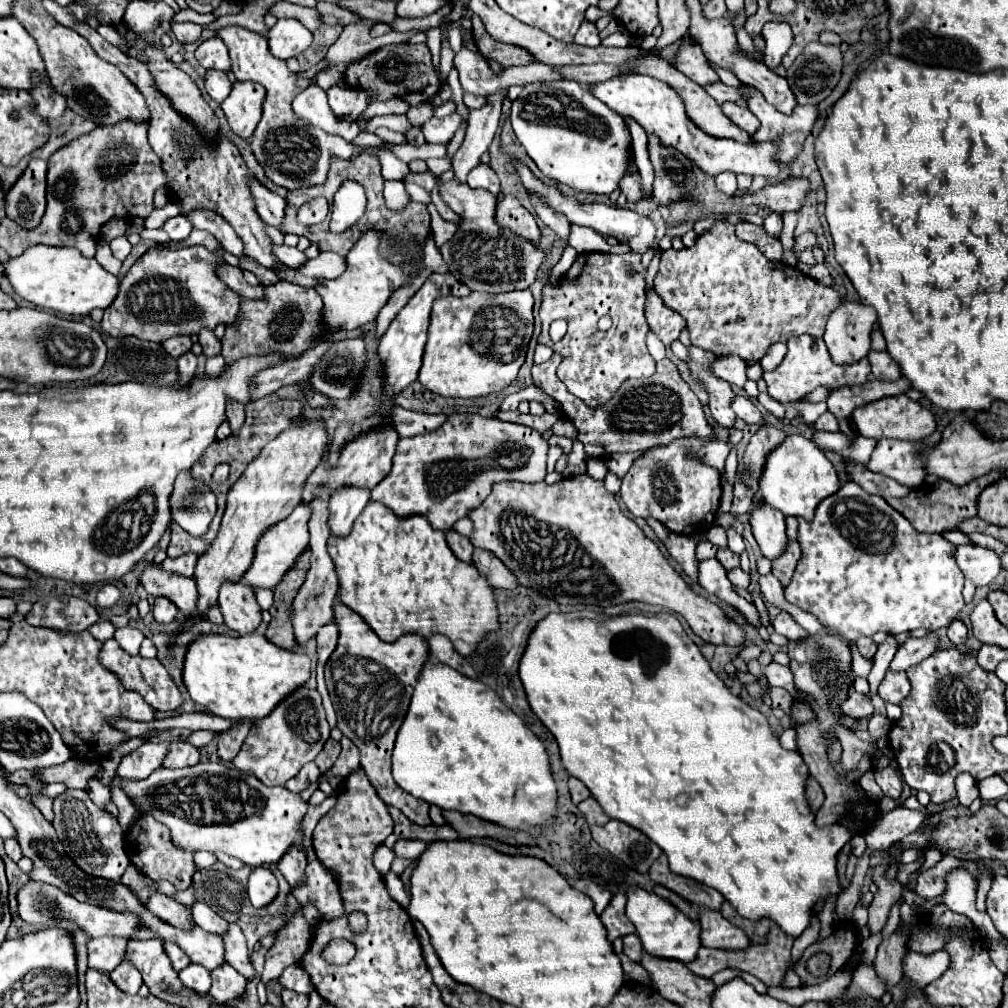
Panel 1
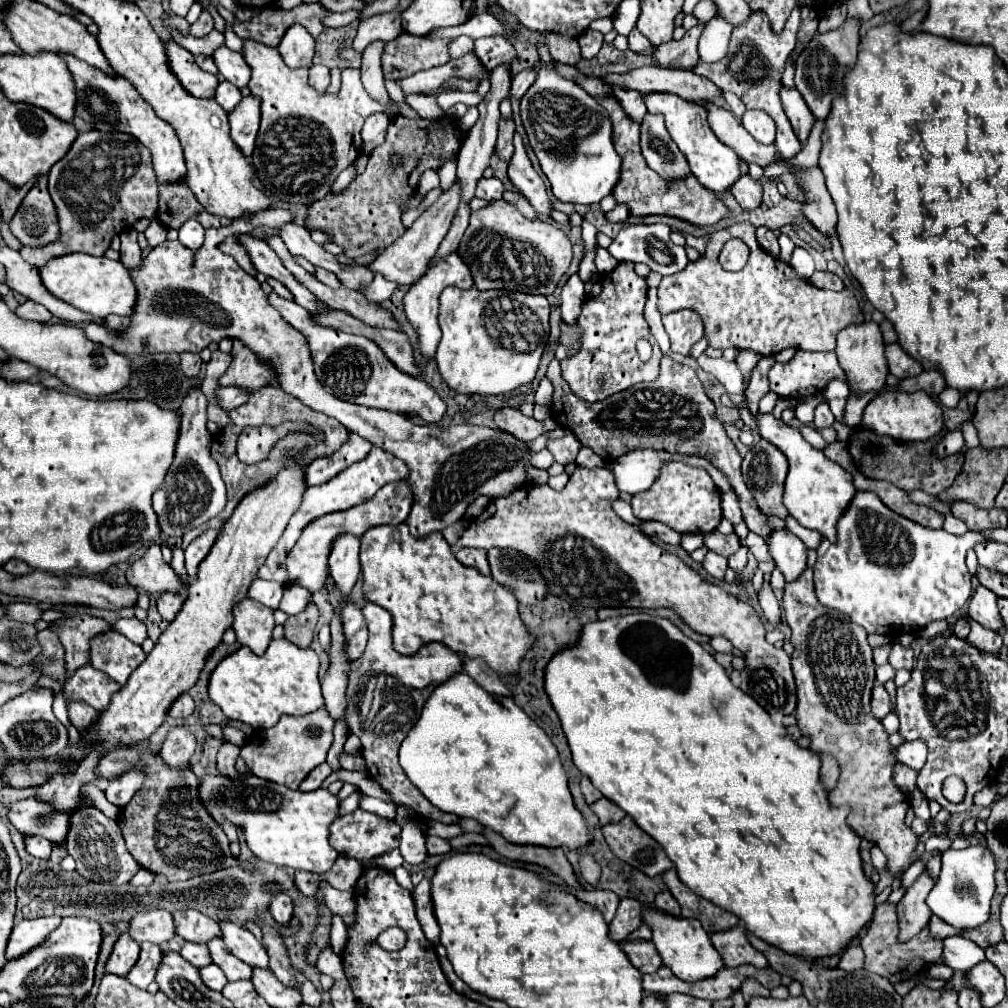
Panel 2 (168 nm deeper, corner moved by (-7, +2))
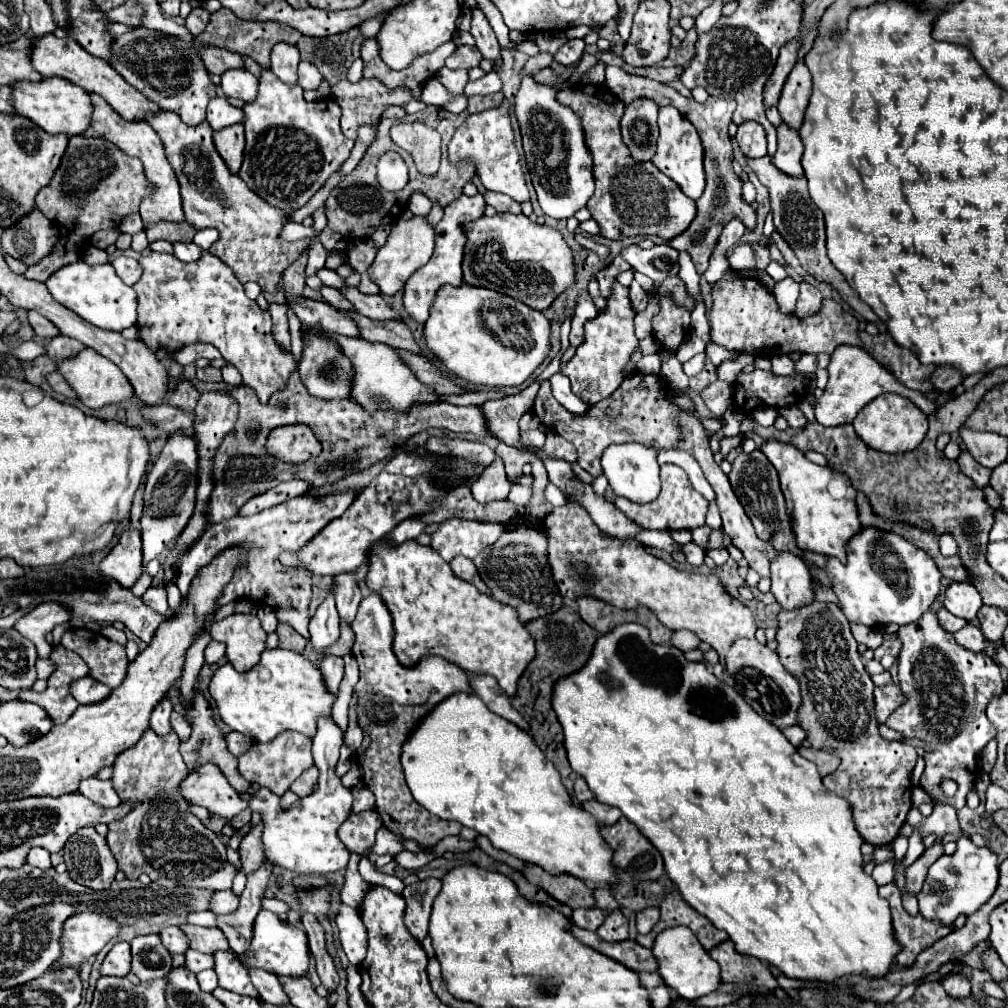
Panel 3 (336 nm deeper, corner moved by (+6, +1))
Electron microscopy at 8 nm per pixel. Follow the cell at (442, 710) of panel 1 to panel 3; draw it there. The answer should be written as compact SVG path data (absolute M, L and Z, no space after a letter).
M452 694L452 698L446 698L446 702L440 702L440 706L434 706L420 718L416 730L404 740L400 764L414 800L430 814L474 828L496 848L524 862L538 864L550 874L566 872L594 886L616 882L612 850L600 836L594 816L572 804L558 770L536 746L534 738L506 718L490 712L476 694Z

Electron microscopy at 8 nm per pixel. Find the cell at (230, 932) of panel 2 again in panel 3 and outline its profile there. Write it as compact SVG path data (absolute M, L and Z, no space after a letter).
M244 966L252 978L252 984L260 992L260 1000L272 1002L272 1004L288 1004L288 996L282 990L282 984L274 974L268 974L266 970L252 970L252 966Z

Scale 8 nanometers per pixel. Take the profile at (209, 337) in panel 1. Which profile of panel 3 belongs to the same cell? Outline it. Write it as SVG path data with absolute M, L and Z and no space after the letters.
M212 366L198 368L198 372L196 372L196 378L198 378L198 380L208 380L208 382L220 382L220 380L222 380L222 376L220 376L220 370L218 370L218 368L212 368Z

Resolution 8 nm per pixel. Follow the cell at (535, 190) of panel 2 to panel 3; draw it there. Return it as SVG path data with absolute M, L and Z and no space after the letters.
M504 100L500 108L492 108L492 110L484 110L484 112L468 116L466 122L456 130L454 138L450 140L448 152L450 152L452 164L458 164L460 160L472 160L482 184L488 190L508 194L510 198L522 204L530 200L530 192L524 180L518 150L514 146L514 132L512 132L512 124L508 116L508 106L510 102Z

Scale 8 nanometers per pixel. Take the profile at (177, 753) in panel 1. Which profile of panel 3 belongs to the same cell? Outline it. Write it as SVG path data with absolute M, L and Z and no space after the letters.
M164 700L164 702L160 702L160 706L154 708L152 718L150 718L150 728L152 728L158 736L166 736L166 734L172 732L172 726L170 726L170 712L172 712L170 700Z

